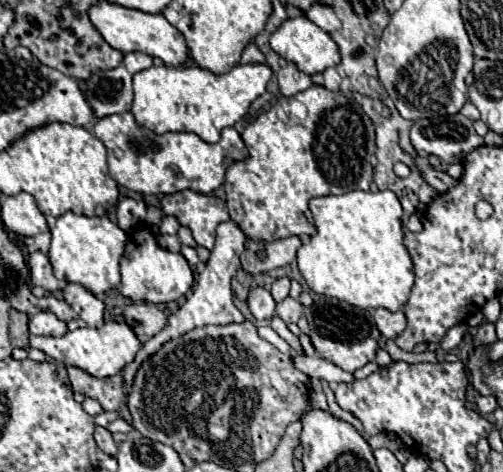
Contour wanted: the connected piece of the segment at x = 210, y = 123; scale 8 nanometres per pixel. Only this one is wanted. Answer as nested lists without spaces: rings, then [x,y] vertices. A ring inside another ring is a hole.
[[[262,63],[236,65],[232,71],[214,75],[202,67],[170,67],[152,65],[134,75],[134,103],[132,113],[136,121],[154,133],[192,131],[206,143],[216,143],[224,127],[232,127],[246,113],[250,103],[266,91],[272,69]]]

